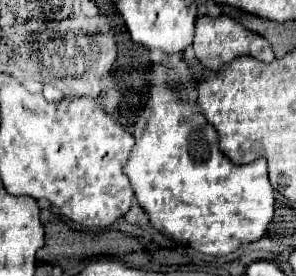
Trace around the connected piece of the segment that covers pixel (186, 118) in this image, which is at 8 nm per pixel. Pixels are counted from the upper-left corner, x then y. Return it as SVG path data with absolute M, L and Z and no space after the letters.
M167 55L163 65L153 65L153 87L149 93L149 121L145 133L135 141L131 157L125 165L125 175L131 179L139 205L147 211L151 225L173 237L175 241L195 247L205 255L229 255L241 245L261 239L275 211L275 191L267 177L267 161L255 161L249 165L233 165L219 151L219 137L215 129L205 121L199 111L195 83L191 81L189 65L181 55Z

